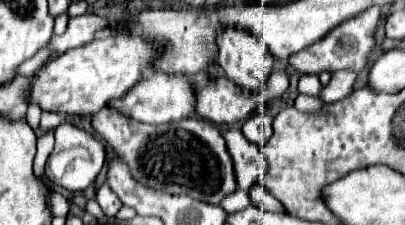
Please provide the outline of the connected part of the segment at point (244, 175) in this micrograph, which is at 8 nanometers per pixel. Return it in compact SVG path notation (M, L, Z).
M229 129L223 133L227 141L227 149L235 163L235 177L239 189L251 189L255 183L261 181L261 175L267 169L267 161L263 151L257 145L251 145L239 129Z

